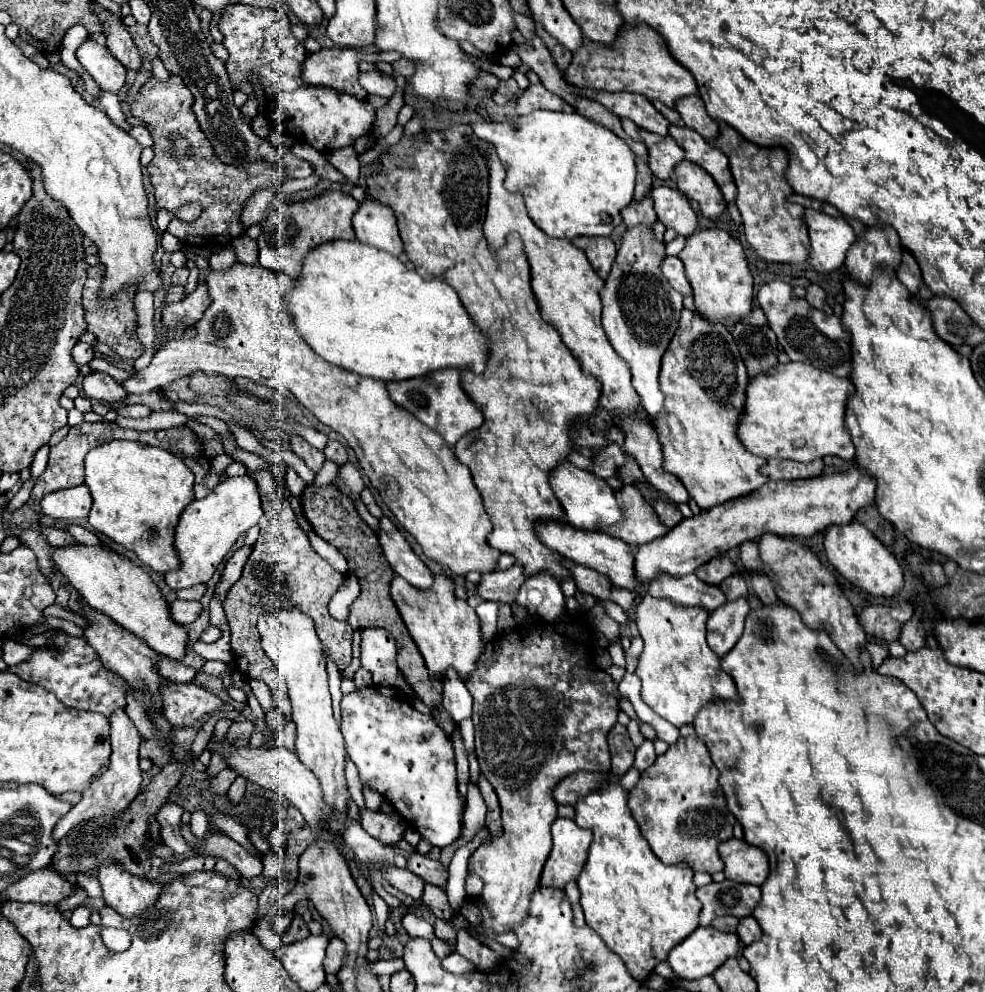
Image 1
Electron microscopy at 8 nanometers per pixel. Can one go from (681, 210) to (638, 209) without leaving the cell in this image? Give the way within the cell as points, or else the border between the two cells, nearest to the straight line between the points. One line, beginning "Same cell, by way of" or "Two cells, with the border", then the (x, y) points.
Two cells, with the border (652, 189), (651, 194), (654, 202), (654, 209), (658, 219)

